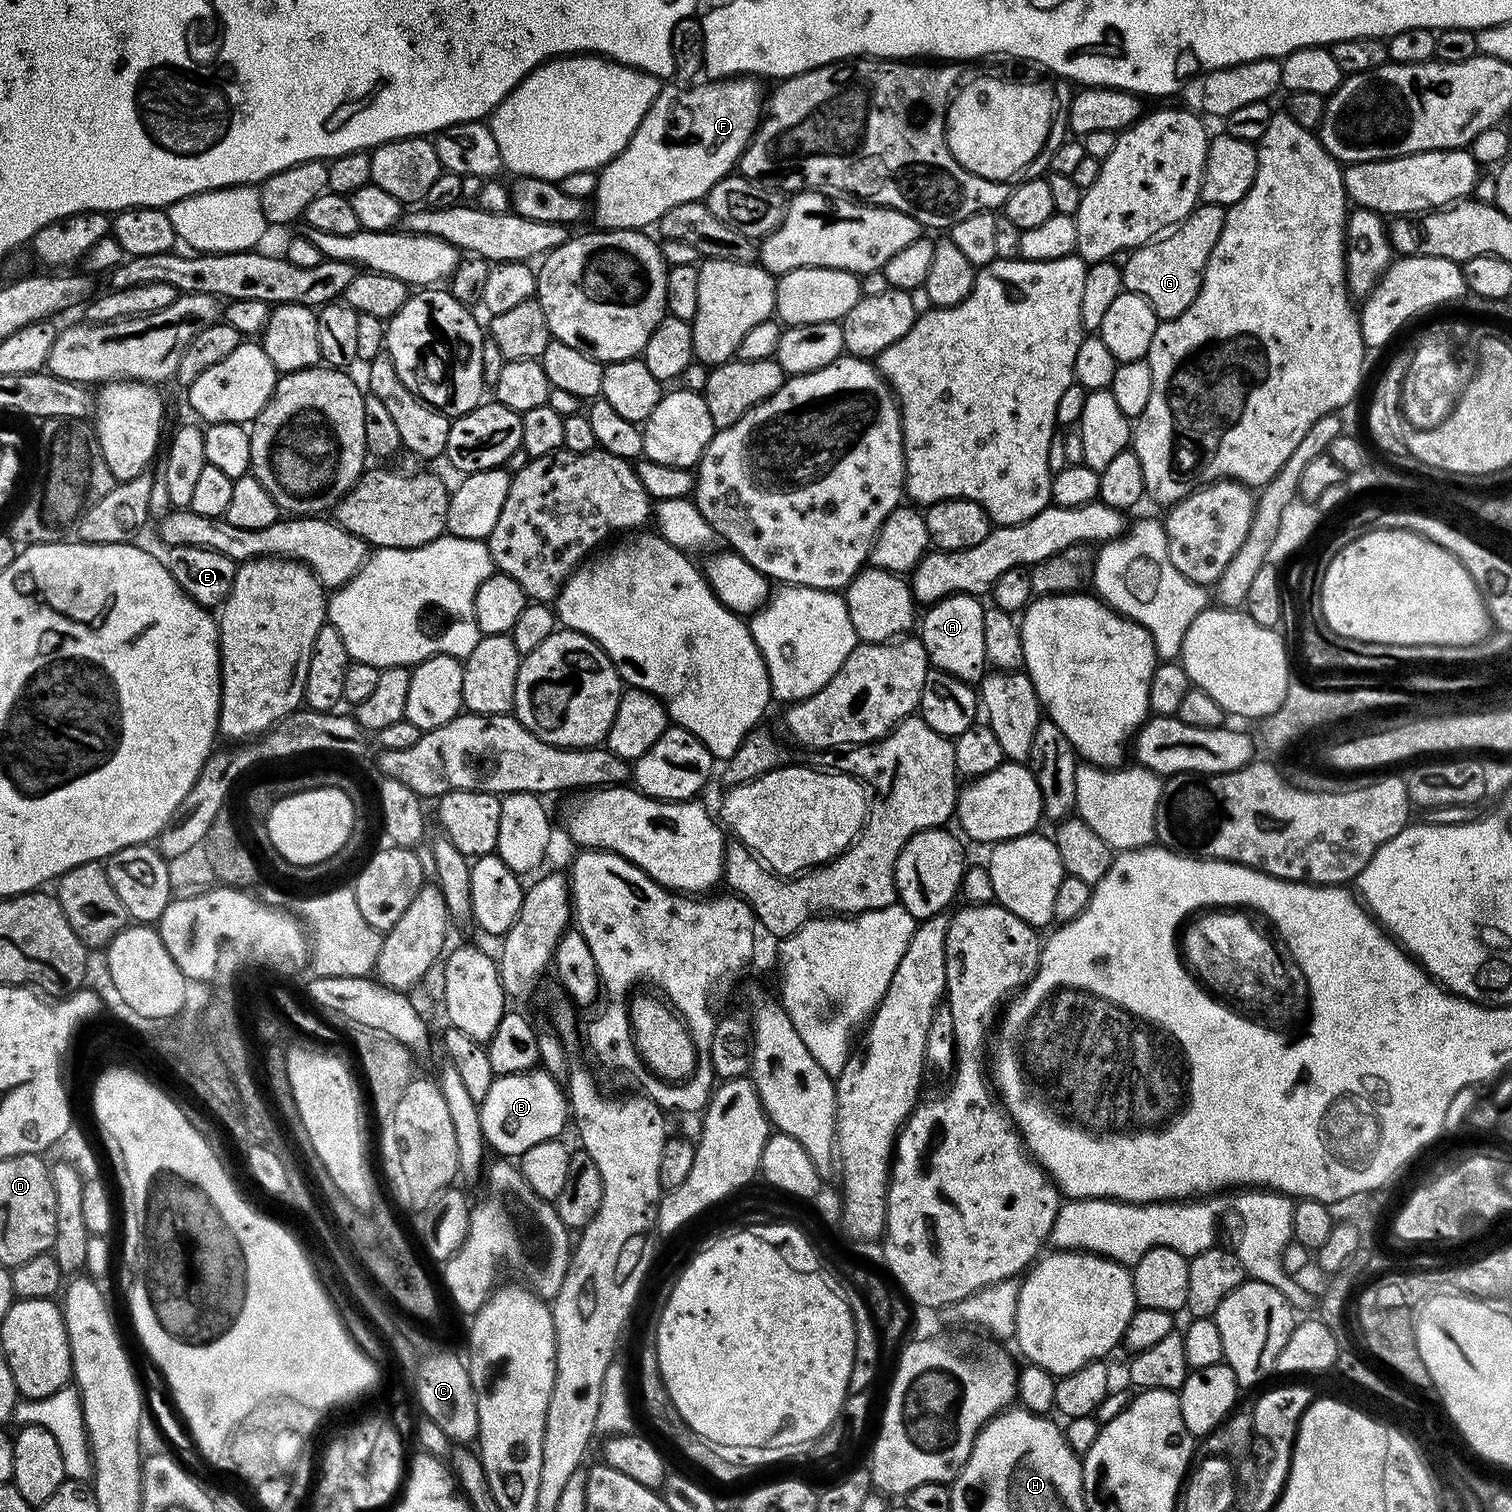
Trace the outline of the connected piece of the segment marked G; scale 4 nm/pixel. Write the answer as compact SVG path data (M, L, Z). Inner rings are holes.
M1201 203L1184 219L1183 224L1173 227L1171 231L1157 239L1149 240L1147 244L1142 244L1139 248L1131 249L1126 256L1128 261L1123 261L1122 264L1124 291L1138 294L1151 302L1160 320L1178 318L1178 314L1186 311L1194 302L1197 294L1200 293L1200 281L1204 274L1204 267L1208 265L1208 259L1222 234L1225 222L1225 205Z

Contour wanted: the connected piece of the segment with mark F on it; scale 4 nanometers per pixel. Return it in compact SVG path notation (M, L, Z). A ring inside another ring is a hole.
M712 78L707 82L709 84L696 84L693 88L661 87L658 98L652 103L650 110L642 118L638 130L634 130L634 134L630 138L628 145L626 145L612 161L599 169L596 178L594 216L596 212L596 220L600 223L597 225L599 225L601 229L634 228L637 230L644 230L649 226L655 226L662 218L662 214L666 214L666 210L671 210L673 206L682 206L682 202L704 200L708 192L714 186L714 182L718 182L724 176L733 175L734 169L740 163L740 155L746 150L746 146L751 142L752 135L755 134L756 128L760 124L762 113L766 108L766 96L765 93L760 93L760 88L756 85L759 83L752 78Z

